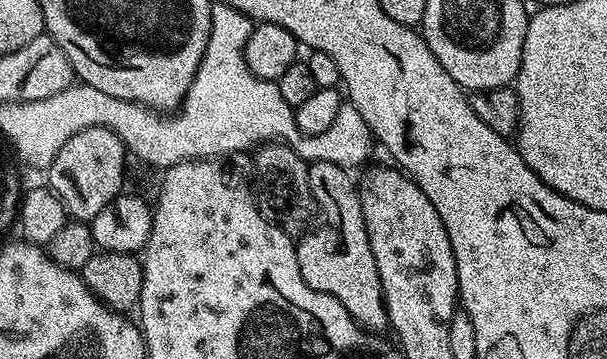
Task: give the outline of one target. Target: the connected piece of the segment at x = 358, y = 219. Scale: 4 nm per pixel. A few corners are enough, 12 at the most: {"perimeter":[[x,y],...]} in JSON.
{"perimeter":[[308,163],[301,278],[372,333],[387,311],[356,181]]}

